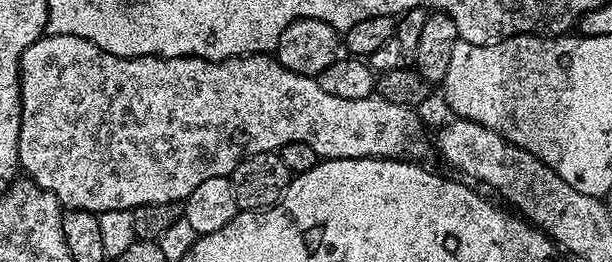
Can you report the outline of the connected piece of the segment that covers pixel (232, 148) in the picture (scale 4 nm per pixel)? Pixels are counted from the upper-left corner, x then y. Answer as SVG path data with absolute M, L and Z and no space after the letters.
M44 34L37 42L33 42L33 46L29 46L29 50L25 50L25 54L19 59L19 92L23 96L19 131L20 169L37 186L52 192L64 209L76 208L96 214L118 208L132 209L153 202L182 202L189 194L193 194L193 190L197 190L197 186L201 186L201 182L205 182L205 178L230 177L232 170L247 156L278 152L281 146L289 142L305 142L305 146L313 146L315 153L324 160L365 160L410 157L410 152L417 151L423 140L423 124L419 121L420 113L416 109L371 96L350 100L337 94L325 94L316 77L293 74L293 70L285 70L278 60L267 54L234 56L218 62L202 60L196 56L118 56L101 50L85 38L69 34Z

